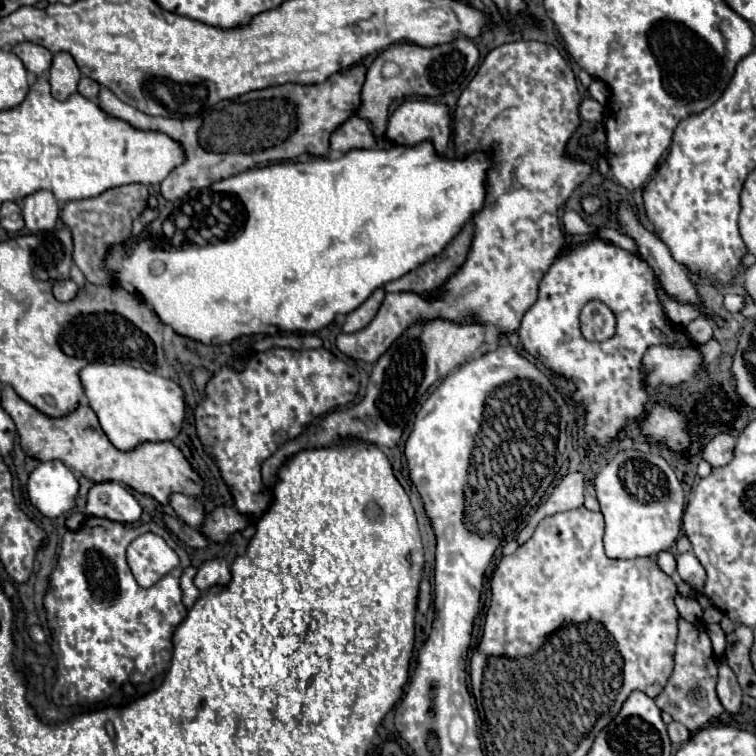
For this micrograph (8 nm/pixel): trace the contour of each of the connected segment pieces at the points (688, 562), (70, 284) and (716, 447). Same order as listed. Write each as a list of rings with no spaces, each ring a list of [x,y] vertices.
[[[685,552],[677,556],[677,572],[683,582],[687,582],[693,592],[701,592],[705,584],[705,568],[701,562],[693,556],[693,552]]]
[[[67,280],[67,282],[63,282],[63,284],[55,284],[55,286],[53,286],[53,292],[55,292],[55,298],[57,298],[59,302],[69,302],[71,298],[77,296],[79,286],[77,286],[73,280]]]
[[[717,434],[703,448],[703,458],[711,466],[725,466],[729,464],[729,460],[733,460],[733,450],[735,450],[735,438],[729,434]]]

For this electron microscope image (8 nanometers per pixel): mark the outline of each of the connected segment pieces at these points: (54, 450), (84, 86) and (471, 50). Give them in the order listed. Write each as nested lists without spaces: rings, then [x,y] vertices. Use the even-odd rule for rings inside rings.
[[[11,386],[3,388],[1,404],[17,426],[17,434],[21,438],[19,444],[23,452],[39,462],[61,460],[63,464],[83,474],[91,482],[109,482],[109,480],[123,482],[131,486],[135,492],[151,496],[159,504],[167,504],[169,496],[175,492],[187,496],[201,494],[203,480],[191,468],[191,464],[185,460],[179,448],[175,448],[171,442],[153,442],[153,444],[139,444],[137,448],[133,448],[133,452],[121,452],[107,440],[95,412],[87,404],[79,404],[67,416],[51,418],[33,408],[31,404],[27,404],[25,400],[21,400]]]
[[[83,76],[81,80],[79,80],[79,84],[77,84],[77,92],[81,94],[81,96],[85,96],[87,100],[97,100],[97,94],[99,94],[99,84],[95,82],[95,80],[89,80],[87,76]]]
[[[457,38],[449,44],[441,44],[441,46],[433,46],[433,48],[423,48],[423,46],[409,44],[409,42],[399,42],[399,44],[391,46],[389,50],[381,52],[375,58],[375,62],[371,64],[371,68],[367,70],[367,80],[365,80],[365,86],[361,92],[361,106],[359,106],[357,114],[363,120],[371,122],[375,138],[381,138],[385,134],[387,110],[389,110],[393,100],[403,100],[403,98],[413,96],[413,94],[439,98],[447,92],[453,92],[453,90],[461,88],[461,84],[467,80],[473,66],[477,64],[477,60],[479,60],[479,52],[477,52],[475,44],[471,40],[465,40],[465,38]],[[385,62],[399,64],[401,76],[383,78],[381,68]]]

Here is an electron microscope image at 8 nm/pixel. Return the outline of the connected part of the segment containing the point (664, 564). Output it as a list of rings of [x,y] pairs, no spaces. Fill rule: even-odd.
[[[669,550],[657,554],[657,564],[659,564],[661,570],[667,572],[667,574],[673,574],[673,572],[675,572],[675,556],[673,556]]]

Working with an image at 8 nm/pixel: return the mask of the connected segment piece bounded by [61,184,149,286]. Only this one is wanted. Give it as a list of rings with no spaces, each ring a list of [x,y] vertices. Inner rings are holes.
[[[127,184],[111,188],[95,198],[75,200],[65,204],[61,220],[71,228],[75,242],[73,262],[85,274],[87,282],[99,286],[115,282],[115,276],[105,268],[107,254],[115,244],[125,244],[131,238],[131,224],[147,208],[147,198],[149,198],[149,188],[145,184]]]

